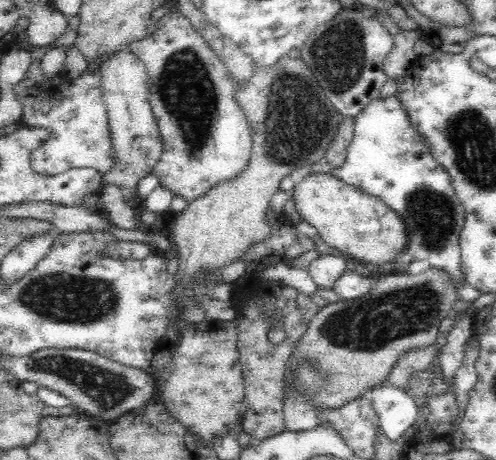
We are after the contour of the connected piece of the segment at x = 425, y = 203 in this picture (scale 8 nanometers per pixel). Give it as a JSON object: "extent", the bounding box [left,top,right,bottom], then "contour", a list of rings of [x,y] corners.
{"extent":[310,97,480,302],"contour":[[[378,97],[361,110],[354,121],[352,142],[347,148],[347,157],[340,168],[322,167],[314,163],[310,172],[328,172],[336,176],[342,182],[359,188],[360,191],[382,200],[388,208],[402,217],[407,228],[407,251],[405,252],[409,262],[428,261],[430,268],[439,269],[447,273],[451,278],[452,285],[462,302],[472,302],[480,296],[480,292],[466,284],[462,280],[461,272],[461,246],[460,234],[464,230],[466,212],[452,188],[451,176],[446,172],[443,165],[431,155],[430,145],[420,139],[419,133],[411,124],[406,109],[403,108],[399,97]]]}

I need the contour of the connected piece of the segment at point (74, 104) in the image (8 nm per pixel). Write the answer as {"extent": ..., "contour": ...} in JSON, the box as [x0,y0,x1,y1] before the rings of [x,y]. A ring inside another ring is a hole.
{"extent":[13,60,114,178],"contour":[[[33,60],[22,79],[13,88],[17,99],[23,107],[22,124],[32,128],[43,128],[48,131],[48,138],[31,152],[32,168],[44,176],[56,176],[70,168],[93,168],[103,178],[113,167],[114,150],[107,117],[107,106],[103,101],[103,88],[100,73],[92,73],[87,69],[79,78],[71,79],[64,70],[56,76],[48,77],[43,72],[40,62]]]}

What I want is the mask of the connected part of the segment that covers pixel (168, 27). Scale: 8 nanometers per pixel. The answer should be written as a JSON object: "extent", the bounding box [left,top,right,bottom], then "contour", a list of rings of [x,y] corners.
{"extent":[128,10,253,205],"contour":[[[179,10],[164,15],[152,36],[134,42],[128,49],[145,64],[151,84],[149,104],[162,143],[160,160],[153,168],[159,185],[168,189],[172,195],[181,196],[190,205],[221,181],[237,177],[246,168],[251,157],[253,140],[249,122],[233,95],[236,84],[228,69],[210,45],[192,28],[186,16]]]}

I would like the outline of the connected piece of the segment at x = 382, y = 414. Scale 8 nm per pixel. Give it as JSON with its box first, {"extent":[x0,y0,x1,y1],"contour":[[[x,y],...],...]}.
{"extent":[364,380,418,444],"contour":[[[388,380],[369,389],[364,398],[372,403],[379,416],[380,430],[392,444],[408,433],[418,418],[415,400],[406,390],[397,389]]]}

